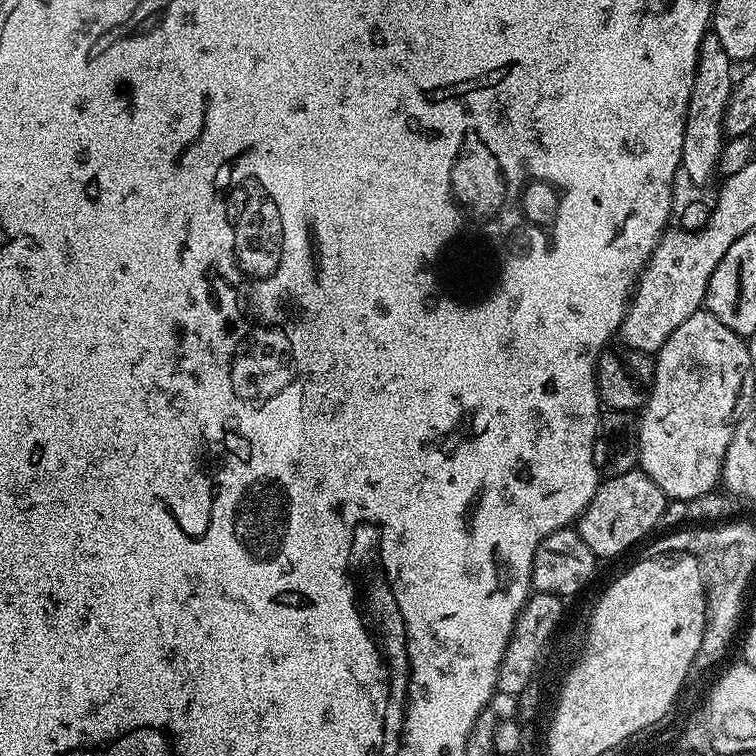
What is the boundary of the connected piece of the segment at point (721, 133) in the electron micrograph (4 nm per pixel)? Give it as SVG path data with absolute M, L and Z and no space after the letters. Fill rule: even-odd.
M714 34L705 35L700 46L700 57L696 63L696 85L690 94L690 106L686 118L686 130L682 140L683 175L689 176L696 184L708 184L712 175L716 176L720 167L720 156L726 143L724 115L730 102L734 85L732 76L734 61L722 50L722 42Z

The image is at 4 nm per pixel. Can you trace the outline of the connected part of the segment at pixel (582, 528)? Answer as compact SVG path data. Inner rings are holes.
M633 470L612 474L596 487L594 498L590 498L586 510L580 515L578 531L595 557L620 556L663 518L664 504L664 491L645 472Z

